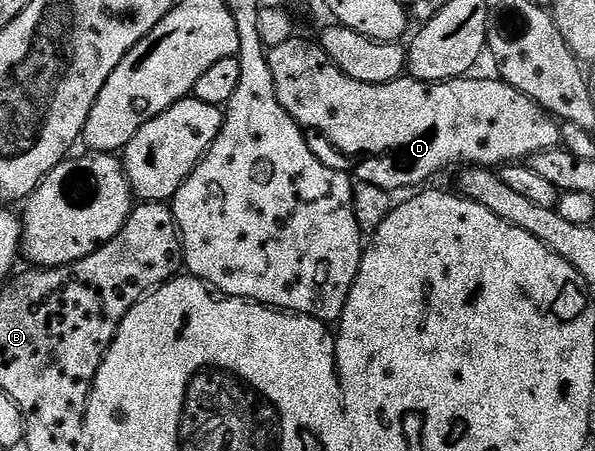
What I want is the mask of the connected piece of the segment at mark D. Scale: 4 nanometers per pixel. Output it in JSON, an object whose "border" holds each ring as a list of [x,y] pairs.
{"border":[[[301,38],[269,49],[268,59],[278,101],[286,113],[303,129],[319,132],[336,151],[343,152],[354,163],[353,175],[361,183],[380,186],[391,194],[397,194],[401,188],[417,189],[422,186],[417,184],[457,164],[494,170],[499,166],[529,161],[536,153],[552,150],[563,143],[563,125],[532,102],[528,94],[520,94],[520,90],[508,86],[500,78],[459,78],[440,82],[403,78],[387,84],[356,82],[356,78],[348,78],[348,74],[328,58],[321,43],[314,41],[313,44]]]}

